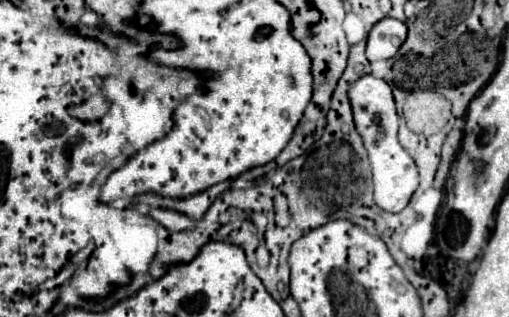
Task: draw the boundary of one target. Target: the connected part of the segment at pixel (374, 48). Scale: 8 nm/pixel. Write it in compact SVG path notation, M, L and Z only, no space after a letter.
M384 18L378 24L374 24L374 28L370 30L368 36L368 48L366 48L366 58L370 62L376 60L388 60L392 58L400 44L406 40L408 28L404 22L394 20L394 18Z

